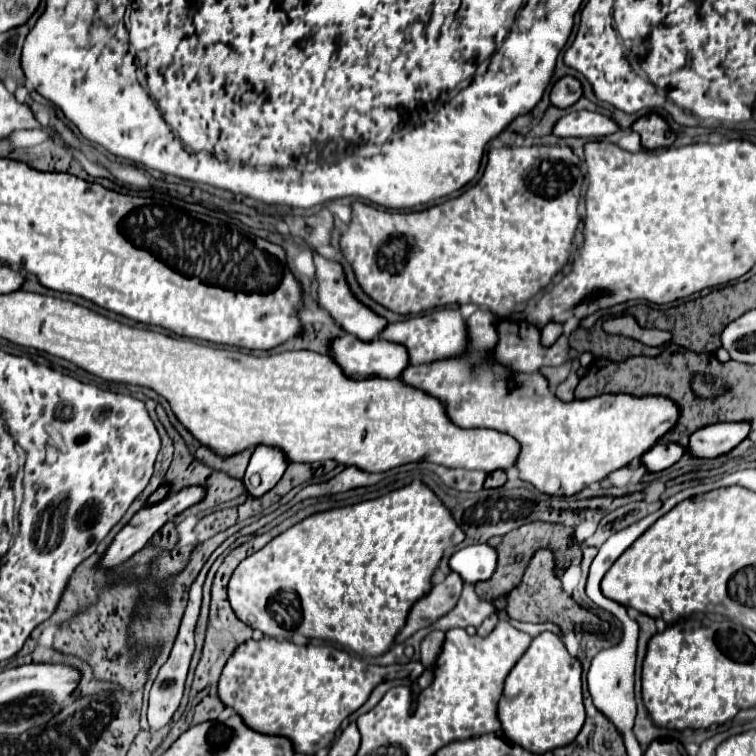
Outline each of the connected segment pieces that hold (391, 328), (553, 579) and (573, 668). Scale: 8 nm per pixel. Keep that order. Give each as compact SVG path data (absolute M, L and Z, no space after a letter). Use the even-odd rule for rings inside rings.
M438 309L422 317L416 315L400 323L390 323L380 337L406 345L412 365L426 365L442 359L454 359L464 355L468 347L468 327L460 309Z
M540 549L536 551L536 555L532 557L522 583L508 593L508 607L506 613L516 619L516 621L528 621L528 623L544 623L544 621L552 621L556 625L560 625L562 633L568 631L590 631L590 633L606 633L610 623L598 619L594 613L586 611L584 607L580 607L564 589L560 579L554 573L554 555L548 549Z
M546 631L532 639L528 651L506 677L498 719L510 741L534 753L570 745L580 733L584 723L582 663L568 653L560 635Z

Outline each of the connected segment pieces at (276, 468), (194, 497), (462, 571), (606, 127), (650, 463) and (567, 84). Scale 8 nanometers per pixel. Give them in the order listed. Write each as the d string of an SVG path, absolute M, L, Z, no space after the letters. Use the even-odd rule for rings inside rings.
M258 445L252 453L252 459L250 459L246 475L244 475L244 483L248 487L248 493L254 497L260 497L266 491L270 491L282 479L286 467L288 467L288 459L286 459L284 451L278 451L276 447ZM252 473L260 473L260 477L262 477L258 487L252 487L248 481Z
M192 485L192 487L186 487L186 489L178 491L178 493L168 495L166 499L162 499L160 503L156 503L156 505L152 505L152 507L144 507L144 509L140 509L140 511L132 517L132 521L130 521L130 523L116 535L114 543L108 547L106 555L102 557L102 567L118 567L118 565L124 563L126 559L130 559L136 551L140 551L140 549L150 541L150 537L152 537L164 523L172 521L176 515L180 515L180 513L186 511L188 507L198 505L198 503L204 499L204 495L206 495L206 489L204 489L204 487Z
M488 543L468 545L450 557L450 569L456 571L464 581L478 583L492 577L496 559L498 553Z
M572 111L564 115L554 125L554 135L558 137L604 137L616 133L620 127L606 115L592 113L592 111Z
M656 443L646 455L642 455L642 463L648 471L664 471L678 463L686 455L686 445L682 443Z
M566 75L566 77L558 79L554 83L552 91L550 91L552 105L556 105L560 109L566 109L566 107L574 105L580 97L582 97L582 83L572 75Z

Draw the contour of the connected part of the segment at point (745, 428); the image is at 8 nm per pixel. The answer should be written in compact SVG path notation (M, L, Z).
M714 423L690 435L688 451L696 457L720 457L740 445L750 433L750 423Z

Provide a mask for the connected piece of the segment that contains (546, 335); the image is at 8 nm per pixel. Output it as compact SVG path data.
M548 323L546 327L542 327L542 343L544 345L552 345L552 341L556 341L560 335L562 335L560 323Z

